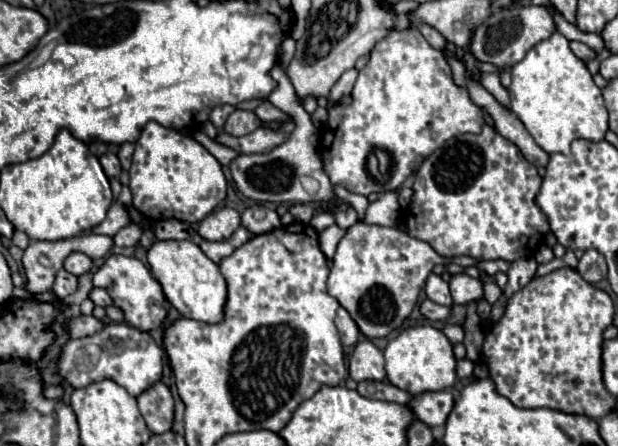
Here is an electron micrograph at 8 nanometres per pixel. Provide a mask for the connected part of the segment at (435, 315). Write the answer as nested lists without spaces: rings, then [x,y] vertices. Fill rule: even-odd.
[[[425,298],[421,304],[419,304],[419,310],[425,318],[429,320],[445,320],[449,316],[449,308],[447,306],[439,306],[435,302],[431,302],[429,298]]]

